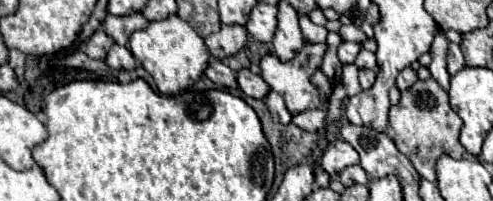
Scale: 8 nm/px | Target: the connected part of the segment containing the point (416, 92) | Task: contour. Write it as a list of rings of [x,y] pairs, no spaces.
[[[416,81],[410,89],[402,93],[398,105],[390,107],[390,121],[388,121],[388,137],[396,143],[400,153],[404,153],[416,171],[428,179],[436,181],[436,161],[450,153],[452,159],[462,159],[464,147],[458,141],[458,133],[462,127],[462,119],[452,111],[448,103],[448,93],[434,81]]]

